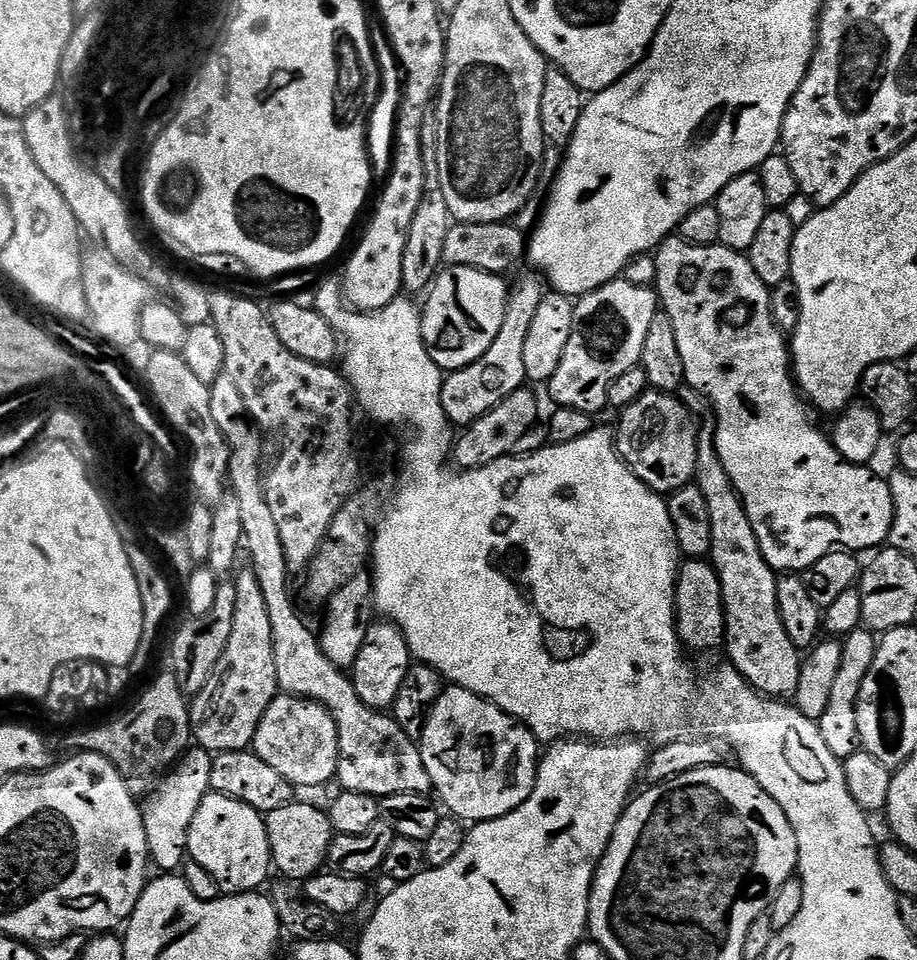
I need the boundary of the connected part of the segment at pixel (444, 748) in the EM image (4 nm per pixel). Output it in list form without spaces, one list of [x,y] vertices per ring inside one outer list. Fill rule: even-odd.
[[[445,687],[432,704],[425,719],[418,743],[426,773],[432,780],[435,794],[444,799],[443,807],[449,808],[453,817],[464,822],[479,822],[502,818],[513,812],[526,798],[530,798],[536,781],[538,741],[536,735],[520,721],[506,714],[496,704],[484,700],[465,688]]]

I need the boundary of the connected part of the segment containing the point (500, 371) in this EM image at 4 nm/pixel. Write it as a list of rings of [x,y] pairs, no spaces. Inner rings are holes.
[[[539,275],[536,276],[524,276],[516,285],[511,285],[506,314],[502,318],[502,330],[498,330],[498,338],[490,342],[490,350],[486,350],[486,354],[482,354],[482,358],[478,358],[470,366],[445,375],[442,410],[446,410],[446,418],[454,426],[473,424],[475,420],[482,418],[482,414],[494,410],[498,402],[510,398],[510,394],[525,387],[528,375],[526,366],[522,363],[522,350],[526,346],[530,322],[534,319],[538,306],[542,306],[546,291],[545,281]]]

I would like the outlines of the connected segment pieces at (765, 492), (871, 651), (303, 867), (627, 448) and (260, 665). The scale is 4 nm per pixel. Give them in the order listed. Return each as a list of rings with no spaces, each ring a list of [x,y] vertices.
[[[676,234],[663,240],[659,248],[655,249],[654,255],[658,266],[654,287],[656,295],[660,297],[662,310],[666,314],[670,314],[670,322],[674,322],[674,334],[678,334],[678,350],[682,353],[682,366],[687,387],[701,392],[712,403],[711,411],[716,417],[718,458],[722,458],[722,466],[726,466],[726,474],[730,474],[730,482],[736,493],[739,494],[741,502],[744,503],[744,509],[750,518],[750,526],[754,526],[754,534],[758,534],[758,546],[769,566],[780,574],[802,574],[807,568],[814,566],[814,562],[818,562],[818,558],[837,550],[861,554],[860,552],[866,551],[867,548],[879,549],[892,534],[892,523],[894,522],[892,485],[885,477],[883,480],[882,477],[875,476],[871,472],[873,470],[871,467],[852,464],[846,458],[842,458],[842,454],[838,454],[838,450],[832,445],[829,433],[825,429],[823,432],[816,425],[817,413],[804,393],[800,391],[792,370],[790,344],[786,339],[786,333],[783,328],[776,325],[776,319],[772,313],[772,293],[762,282],[762,278],[758,278],[758,274],[754,274],[754,266],[750,266],[747,255],[730,250],[719,242],[691,244],[689,240]]]
[[[863,626],[854,629],[842,640],[842,666],[834,678],[834,687],[830,690],[830,703],[826,706],[826,714],[822,714],[822,718],[818,721],[826,747],[830,749],[830,754],[837,756],[841,762],[848,760],[850,754],[854,754],[860,748],[856,703],[858,694],[862,690],[862,682],[866,682],[866,674],[870,674],[870,666],[874,666],[877,643],[877,637]]]
[[[293,802],[264,816],[266,834],[272,851],[275,871],[283,879],[303,882],[317,875],[327,865],[328,851],[332,845],[332,823],[323,807]]]
[[[649,390],[636,400],[629,408],[619,413],[620,425],[614,428],[616,450],[620,459],[627,464],[629,470],[639,478],[647,488],[661,494],[671,494],[682,486],[693,483],[696,478],[696,463],[698,462],[698,442],[696,430],[697,417],[692,417],[692,412],[680,401],[679,395],[670,392],[657,392]]]
[[[251,570],[239,572],[234,576],[236,605],[230,642],[226,642],[226,650],[222,650],[222,658],[218,658],[218,666],[214,666],[214,674],[210,674],[206,686],[202,686],[190,704],[195,743],[213,754],[245,751],[262,724],[262,714],[266,714],[278,695],[270,617],[262,598],[262,586],[258,586],[258,578]]]

